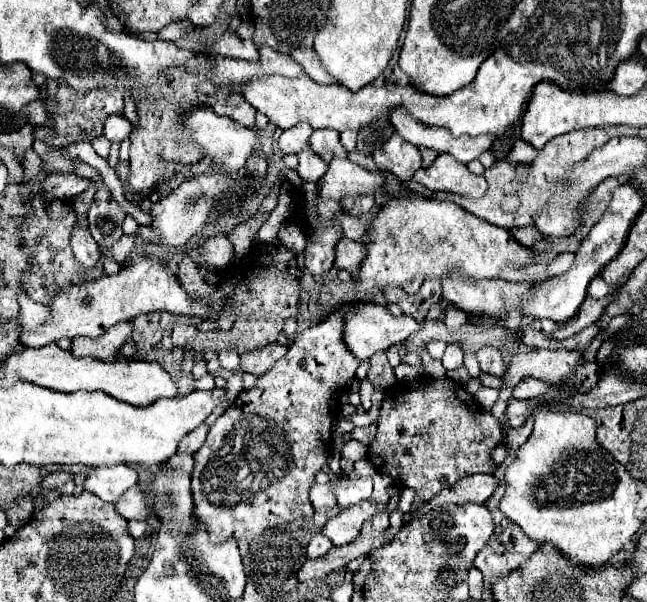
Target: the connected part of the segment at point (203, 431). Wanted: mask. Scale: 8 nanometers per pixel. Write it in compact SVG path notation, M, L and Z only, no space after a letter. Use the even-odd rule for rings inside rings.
M200 424L198 428L194 428L192 432L188 432L180 444L178 444L178 452L188 452L188 454L194 454L206 440L206 434L208 434L208 426L206 424Z

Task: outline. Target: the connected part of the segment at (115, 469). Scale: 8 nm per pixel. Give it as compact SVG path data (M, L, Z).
M98 466L86 476L84 490L96 494L104 502L116 502L136 482L138 474L130 466Z

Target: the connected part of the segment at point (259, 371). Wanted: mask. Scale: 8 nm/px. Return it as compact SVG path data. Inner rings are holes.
M268 344L266 348L254 350L254 352L246 352L240 356L240 368L244 372L250 372L254 376L262 376L264 372L268 372L276 360L280 360L286 354L286 346L280 344Z

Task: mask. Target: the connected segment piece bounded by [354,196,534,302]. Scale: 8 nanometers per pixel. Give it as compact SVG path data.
M394 198L382 206L370 228L374 238L366 244L368 254L360 268L354 302L364 302L384 288L398 288L414 278L440 278L454 268L474 280L496 280L502 268L524 268L534 258L506 228L486 222L458 204L440 202L436 198Z

